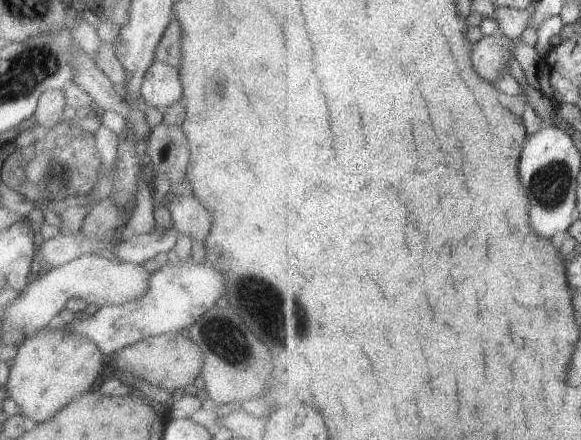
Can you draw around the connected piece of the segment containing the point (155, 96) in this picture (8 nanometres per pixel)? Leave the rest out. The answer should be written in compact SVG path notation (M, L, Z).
M152 61L145 70L139 96L142 96L146 107L159 110L176 103L183 96L177 69L160 61Z

